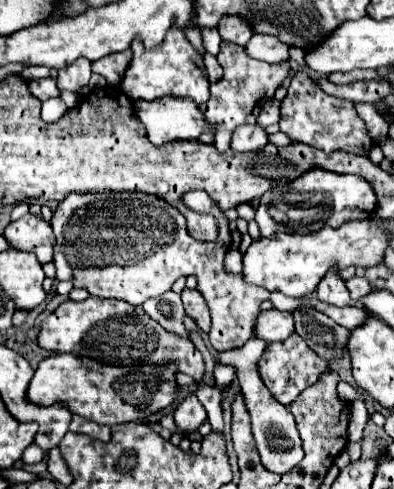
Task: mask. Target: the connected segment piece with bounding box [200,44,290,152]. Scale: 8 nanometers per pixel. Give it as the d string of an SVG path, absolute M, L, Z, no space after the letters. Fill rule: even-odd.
M222 44L220 54L216 56L223 68L224 80L218 80L210 84L210 100L206 104L200 104L202 114L212 114L210 118L218 122L220 130L216 132L214 146L218 152L226 152L230 148L230 136L234 134L234 128L242 124L256 124L256 118L266 102L274 98L274 90L282 84L282 80L288 76L290 66L288 62L282 64L266 64L260 60L252 60L242 46L236 44ZM238 60L238 66L234 63ZM246 78L246 80L244 80Z

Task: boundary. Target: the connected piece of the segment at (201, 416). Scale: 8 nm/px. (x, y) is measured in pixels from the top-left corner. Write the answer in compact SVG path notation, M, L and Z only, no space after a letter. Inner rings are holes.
M194 392L188 394L184 398L184 402L180 402L176 406L174 420L176 420L176 426L180 430L196 430L206 420L206 410L204 410L204 406L200 404L200 400L196 398Z

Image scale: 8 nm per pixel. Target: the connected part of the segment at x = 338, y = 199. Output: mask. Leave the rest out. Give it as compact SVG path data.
M310 168L296 180L290 180L262 196L256 210L256 222L262 236L274 232L308 232L320 226L338 228L350 220L364 220L376 210L376 196L358 176L338 176L336 172L322 172L322 168Z

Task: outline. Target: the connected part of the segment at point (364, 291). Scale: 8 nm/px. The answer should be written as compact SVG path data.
M354 276L354 278L346 280L346 286L348 286L350 294L352 294L354 304L360 304L360 300L372 292L372 286L364 276Z

